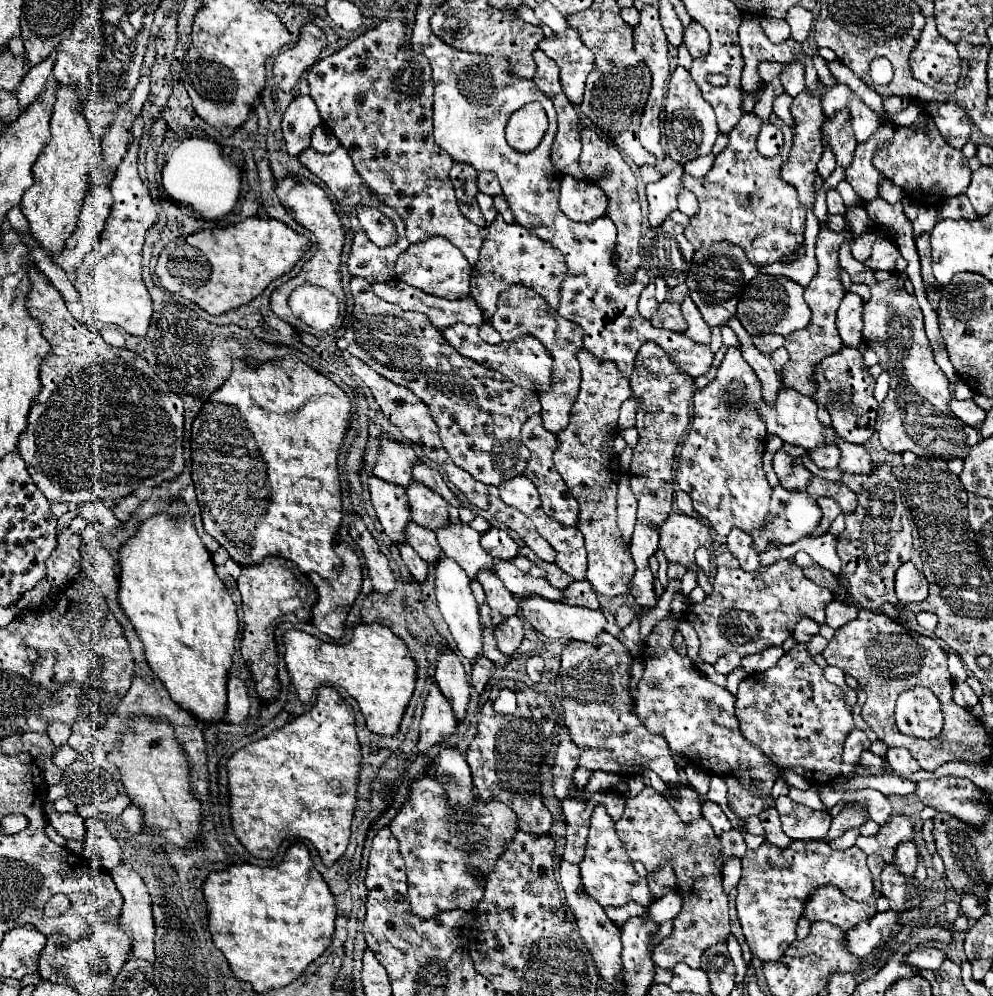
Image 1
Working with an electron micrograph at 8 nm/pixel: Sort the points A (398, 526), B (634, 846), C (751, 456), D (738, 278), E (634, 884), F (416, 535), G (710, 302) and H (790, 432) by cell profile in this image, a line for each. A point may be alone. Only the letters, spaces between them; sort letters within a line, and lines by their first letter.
A
B
C
D G
E
F
H

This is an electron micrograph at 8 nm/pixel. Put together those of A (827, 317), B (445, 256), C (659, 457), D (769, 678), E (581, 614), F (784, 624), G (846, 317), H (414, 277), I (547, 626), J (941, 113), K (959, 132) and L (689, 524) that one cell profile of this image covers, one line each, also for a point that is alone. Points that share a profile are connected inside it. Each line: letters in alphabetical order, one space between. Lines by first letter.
A
B H
C
D
E I
F
G
J K
L

